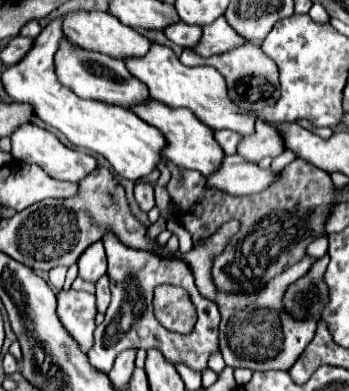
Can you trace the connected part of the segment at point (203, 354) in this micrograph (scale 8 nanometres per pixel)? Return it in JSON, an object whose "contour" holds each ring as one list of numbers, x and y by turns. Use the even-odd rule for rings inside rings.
{"contour":[[104,236,102,242,108,256,108,278,112,288,112,302,106,310,104,322,94,330,94,346,88,352,90,364,102,372,108,372,120,352,136,348,134,342,148,342,144,344,144,350,160,348,166,360,170,360,172,364,184,364,194,372,204,372,208,368,210,354,218,352,220,312,210,298,198,292,190,268,182,260,162,258,144,250,130,250,124,244,120,244,114,236],[160,284,180,286,190,294,190,300,194,302,194,308,198,312,198,322,190,334,182,336,178,332,166,330,162,324,156,322,152,314,152,294,154,288]]}

